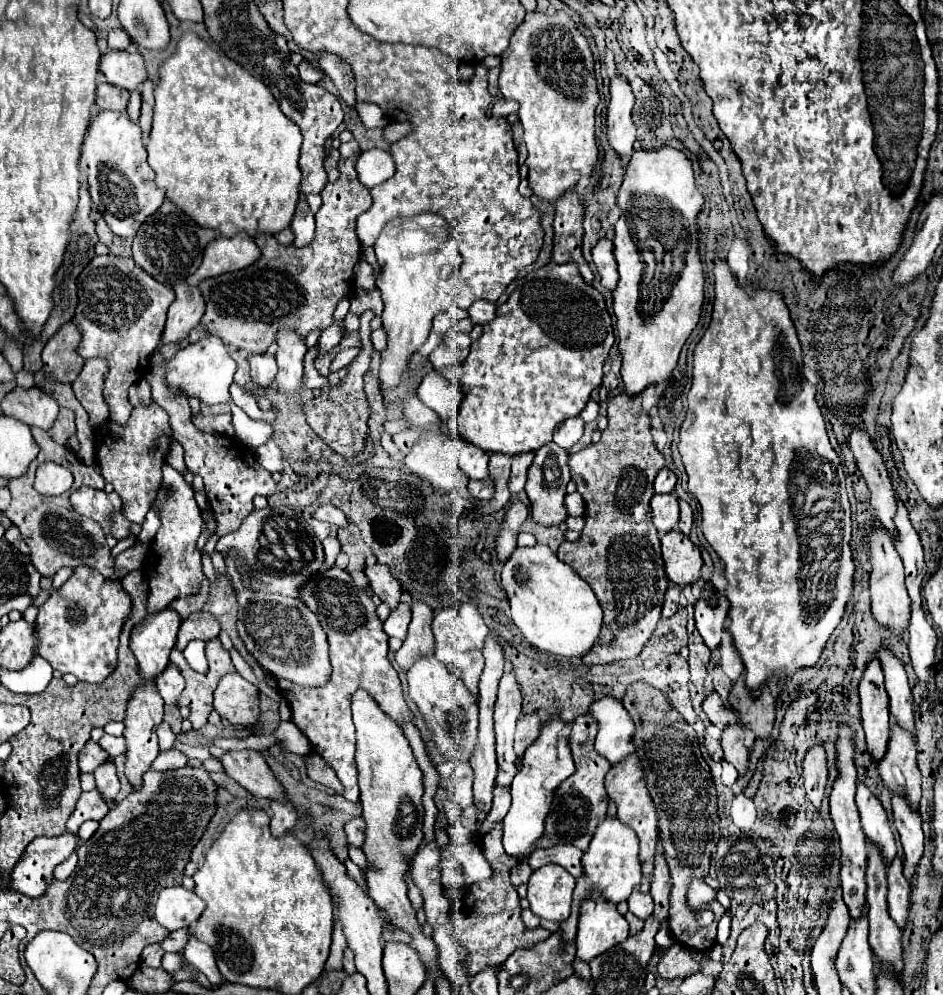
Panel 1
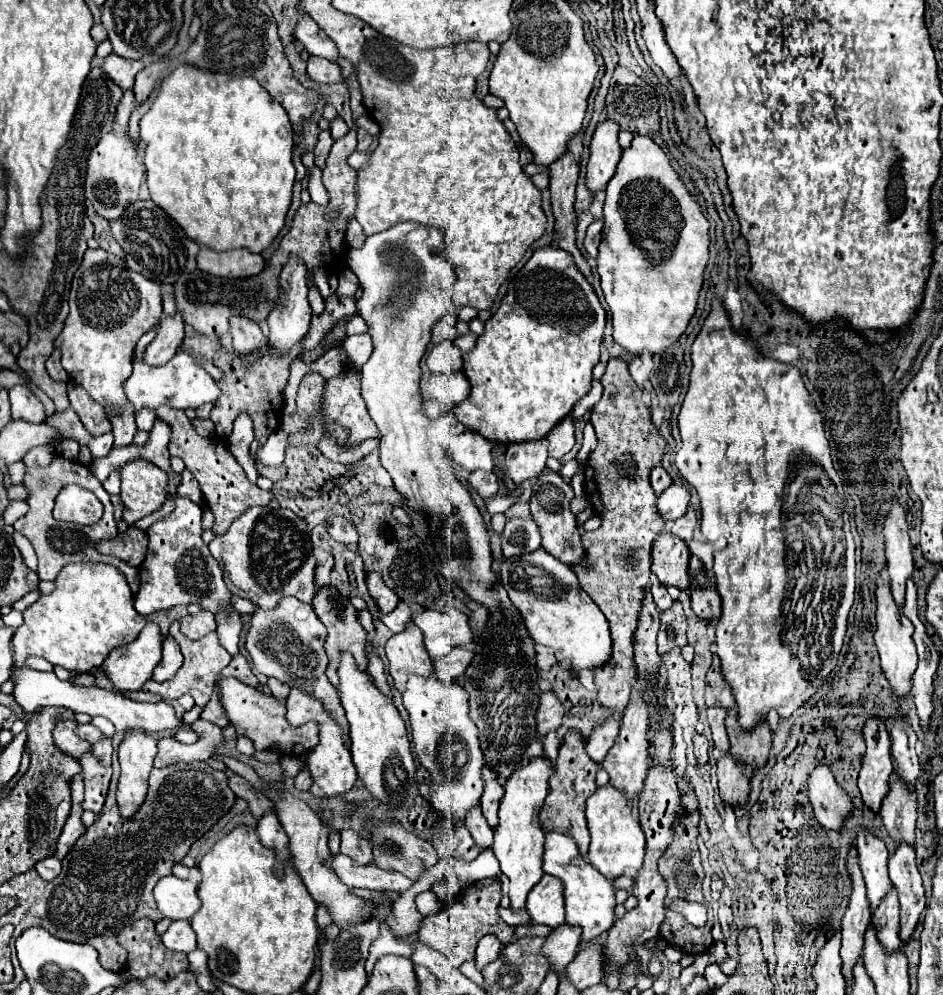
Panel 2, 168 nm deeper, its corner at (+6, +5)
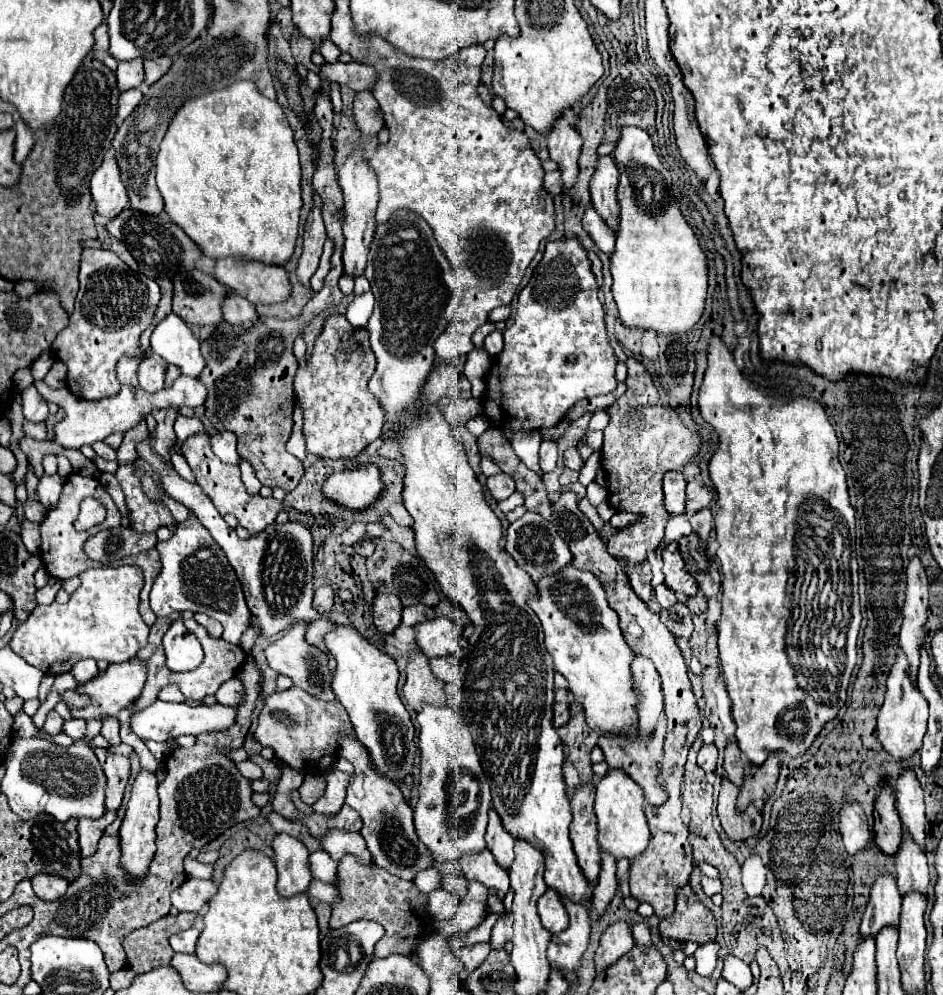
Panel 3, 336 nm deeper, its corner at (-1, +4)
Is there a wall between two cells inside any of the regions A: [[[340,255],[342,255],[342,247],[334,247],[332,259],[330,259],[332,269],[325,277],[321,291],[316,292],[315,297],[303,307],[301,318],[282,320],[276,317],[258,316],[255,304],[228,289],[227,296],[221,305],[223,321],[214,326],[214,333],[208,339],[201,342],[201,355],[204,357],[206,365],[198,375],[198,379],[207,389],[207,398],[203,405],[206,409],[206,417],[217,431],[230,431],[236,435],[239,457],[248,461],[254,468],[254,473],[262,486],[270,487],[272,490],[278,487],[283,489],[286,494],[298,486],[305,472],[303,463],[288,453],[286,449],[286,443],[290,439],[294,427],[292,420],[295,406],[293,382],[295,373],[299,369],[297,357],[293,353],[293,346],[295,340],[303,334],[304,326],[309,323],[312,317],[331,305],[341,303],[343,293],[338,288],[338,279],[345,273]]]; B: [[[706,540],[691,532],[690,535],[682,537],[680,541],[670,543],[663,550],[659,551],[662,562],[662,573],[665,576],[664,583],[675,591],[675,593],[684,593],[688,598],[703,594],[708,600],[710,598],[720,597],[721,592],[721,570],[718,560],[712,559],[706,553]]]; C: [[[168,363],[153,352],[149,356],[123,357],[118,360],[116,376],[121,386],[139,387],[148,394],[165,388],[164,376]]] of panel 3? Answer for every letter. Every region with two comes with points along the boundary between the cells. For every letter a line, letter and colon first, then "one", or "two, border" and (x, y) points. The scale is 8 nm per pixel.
A: two, border (258, 316), (248, 327), (237, 323), (230, 323), (225, 319), (223, 320)
B: two, border (677, 542), (677, 549), (683, 560), (684, 567), (695, 580), (699, 592)
C: two, border (141, 358), (136, 372), (137, 384), (139, 386)

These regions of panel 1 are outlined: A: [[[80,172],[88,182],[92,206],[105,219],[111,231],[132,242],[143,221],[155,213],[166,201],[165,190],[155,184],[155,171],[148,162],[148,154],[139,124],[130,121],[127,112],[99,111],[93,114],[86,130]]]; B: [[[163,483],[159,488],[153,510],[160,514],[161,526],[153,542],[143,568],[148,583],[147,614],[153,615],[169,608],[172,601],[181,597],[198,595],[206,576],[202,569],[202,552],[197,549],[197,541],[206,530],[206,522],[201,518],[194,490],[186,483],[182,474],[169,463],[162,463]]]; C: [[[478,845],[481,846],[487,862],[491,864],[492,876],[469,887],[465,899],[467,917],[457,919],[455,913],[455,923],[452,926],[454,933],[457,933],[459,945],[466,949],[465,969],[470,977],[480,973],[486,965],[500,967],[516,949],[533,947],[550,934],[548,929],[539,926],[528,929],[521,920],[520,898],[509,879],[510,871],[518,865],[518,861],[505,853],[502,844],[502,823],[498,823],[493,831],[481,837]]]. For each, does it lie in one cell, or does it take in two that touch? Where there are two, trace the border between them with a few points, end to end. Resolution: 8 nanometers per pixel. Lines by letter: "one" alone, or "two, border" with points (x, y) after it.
A: one
B: one
C: one

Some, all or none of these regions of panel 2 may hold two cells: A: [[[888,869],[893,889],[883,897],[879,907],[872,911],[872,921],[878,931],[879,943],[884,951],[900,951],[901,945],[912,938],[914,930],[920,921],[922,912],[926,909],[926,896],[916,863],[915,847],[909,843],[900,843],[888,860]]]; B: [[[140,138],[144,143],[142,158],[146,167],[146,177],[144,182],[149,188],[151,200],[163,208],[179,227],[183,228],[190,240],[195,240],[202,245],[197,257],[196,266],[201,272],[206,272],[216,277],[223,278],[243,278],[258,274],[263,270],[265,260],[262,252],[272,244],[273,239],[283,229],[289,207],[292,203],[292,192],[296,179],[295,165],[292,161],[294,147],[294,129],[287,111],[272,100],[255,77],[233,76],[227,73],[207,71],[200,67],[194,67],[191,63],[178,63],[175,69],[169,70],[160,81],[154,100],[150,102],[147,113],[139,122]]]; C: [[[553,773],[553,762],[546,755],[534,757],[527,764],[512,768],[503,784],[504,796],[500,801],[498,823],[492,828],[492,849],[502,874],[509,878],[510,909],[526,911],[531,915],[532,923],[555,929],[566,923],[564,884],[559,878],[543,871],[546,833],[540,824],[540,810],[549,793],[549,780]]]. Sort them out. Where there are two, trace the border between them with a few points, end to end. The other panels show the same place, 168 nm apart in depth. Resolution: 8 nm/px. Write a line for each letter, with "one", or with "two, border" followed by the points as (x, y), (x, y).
A: two, border (894, 886), (899, 902), (899, 938), (903, 943)
B: two, border (203, 246), (208, 246), (215, 250), (241, 246), (260, 253)
C: two, border (544, 873), (526, 895), (526, 910)

